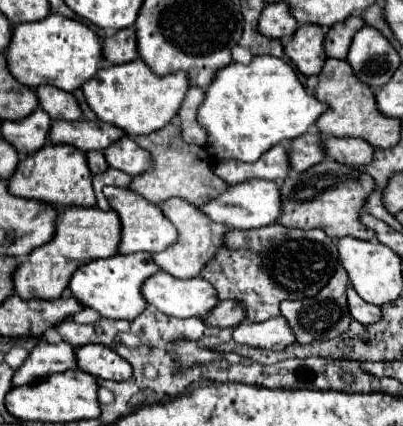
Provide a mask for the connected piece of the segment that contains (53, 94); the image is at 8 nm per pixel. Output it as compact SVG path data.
M39 85L35 89L39 107L49 113L51 119L63 119L63 121L77 121L81 117L81 109L75 101L75 97L67 91L61 91L53 85Z

